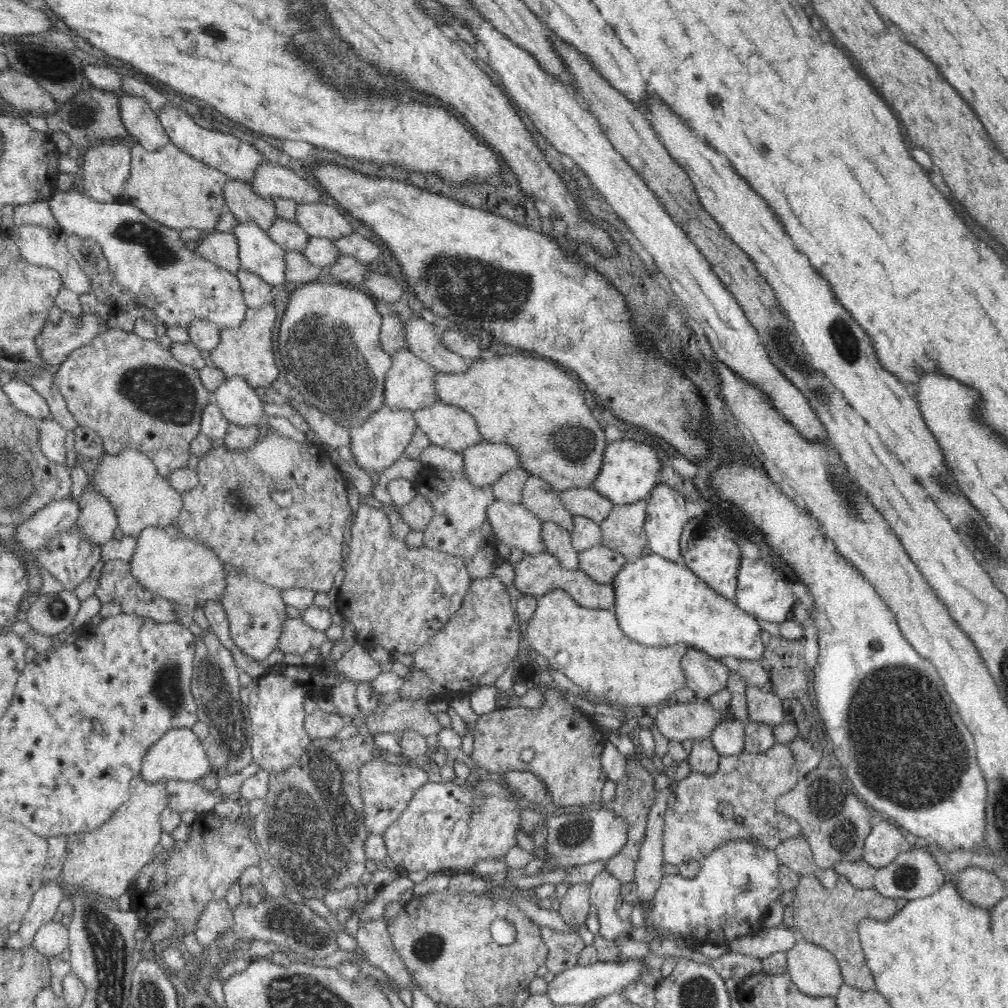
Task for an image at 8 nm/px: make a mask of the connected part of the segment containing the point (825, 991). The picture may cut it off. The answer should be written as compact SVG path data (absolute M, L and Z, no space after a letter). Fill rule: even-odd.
M799 938L787 952L787 973L797 989L812 997L835 997L843 984L841 968L831 951Z

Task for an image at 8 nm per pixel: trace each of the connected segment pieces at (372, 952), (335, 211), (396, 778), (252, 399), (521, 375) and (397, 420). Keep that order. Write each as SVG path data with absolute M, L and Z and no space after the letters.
M383 918L370 919L360 924L355 934L359 948L365 952L369 964L381 968L398 988L411 991L417 986L415 978L411 977L409 970L404 966L400 955L396 952L387 924Z
M298 203L297 220L300 228L310 237L336 240L356 233L350 222L340 213L340 208L323 203Z
M374 759L364 763L359 769L357 782L364 808L364 823L370 834L383 834L383 832L404 814L414 793L429 779L420 767L410 764L393 764L384 759Z
M242 376L227 377L214 396L222 416L232 424L256 425L265 413L260 397Z
M486 354L479 359L468 360L468 363L469 367L463 373L438 372L434 375L434 390L439 400L463 408L473 416L484 440L512 446L519 454L521 469L530 476L545 480L552 489L564 492L566 489L592 488L607 443L603 427L592 416L580 385L564 373L561 366L556 367L545 358Z
M382 406L373 415L370 415L366 422L351 425L348 429L351 438L350 452L352 452L357 466L365 470L366 473L369 475L376 471L380 473L405 454L406 447L416 428L413 411Z

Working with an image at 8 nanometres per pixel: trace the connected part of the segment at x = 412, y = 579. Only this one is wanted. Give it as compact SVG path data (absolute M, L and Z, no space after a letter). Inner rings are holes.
M359 504L352 524L352 540L348 545L350 552L344 562L346 576L334 606L340 606L344 618L352 623L356 622L354 620L358 618L356 614L362 614L364 608L370 608L370 614L382 614L382 620L370 620L370 622L384 622L384 624L355 626L356 630L364 630L368 634L364 644L369 648L382 646L388 651L393 651L394 654L415 653L434 634L442 630L450 617L462 607L471 586L464 559L424 546L408 548L404 541L398 540L390 531L390 520L382 508Z

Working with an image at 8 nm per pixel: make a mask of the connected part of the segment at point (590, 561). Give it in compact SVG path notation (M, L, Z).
M603 545L578 553L578 570L584 571L592 581L600 584L611 583L624 564L628 564L624 556Z

